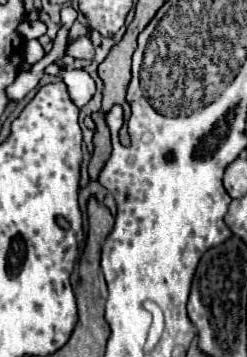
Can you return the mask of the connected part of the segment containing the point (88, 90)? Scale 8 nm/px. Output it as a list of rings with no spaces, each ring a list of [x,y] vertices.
[[[50,65],[50,67],[46,69],[46,73],[54,73],[54,75],[60,75],[60,77],[62,77],[62,81],[64,81],[66,87],[68,87],[70,99],[72,99],[72,103],[74,103],[76,107],[84,107],[84,105],[92,99],[94,91],[96,91],[96,89],[94,89],[94,79],[92,79],[86,71],[82,71],[82,69],[66,71],[66,69],[58,67],[58,65]]]

